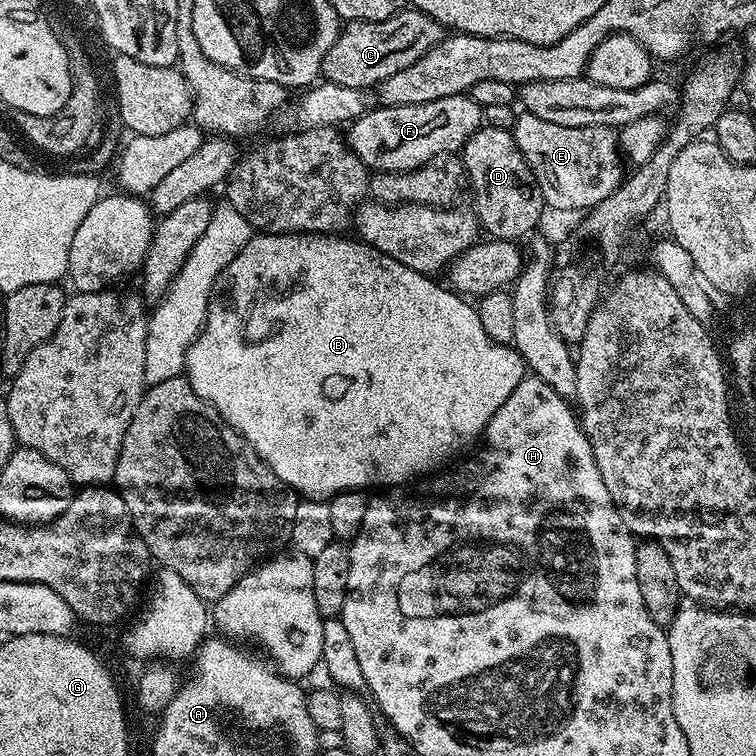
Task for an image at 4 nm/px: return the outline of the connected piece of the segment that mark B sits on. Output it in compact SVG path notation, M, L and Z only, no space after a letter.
M315 232L263 233L253 235L252 240L246 242L244 249L220 271L220 277L216 279L216 283L212 289L212 295L208 298L208 313L206 314L204 328L200 331L200 335L197 336L194 343L188 348L188 353L184 359L184 372L188 377L190 386L194 386L194 394L198 394L198 398L202 398L210 406L214 406L214 410L218 410L220 419L225 420L268 463L270 470L274 470L274 474L278 474L278 478L282 482L286 482L292 487L293 492L306 500L322 500L327 502L333 496L337 496L339 492L369 490L368 488L374 487L375 484L378 486L377 489L384 490L389 486L404 486L409 482L415 481L417 478L427 477L433 470L447 465L449 463L447 460L451 456L457 455L456 457L459 457L461 455L459 452L467 444L473 443L472 445L475 445L483 437L484 427L488 425L490 418L494 418L498 406L502 406L502 402L506 402L506 398L510 398L510 394L514 394L514 386L518 386L518 382L522 382L526 375L526 365L523 358L517 354L515 347L493 342L486 334L486 330L482 330L482 322L478 322L478 314L475 307L465 297L461 296L459 292L453 292L451 288L445 286L443 283L440 283L441 285L435 284L437 281L433 277L423 276L418 270L410 270L410 266L402 266L402 262L398 262L398 258L390 258L390 254L382 254L382 250L378 250L370 244L365 244L359 238L347 240L346 236L344 234L317 234Z

